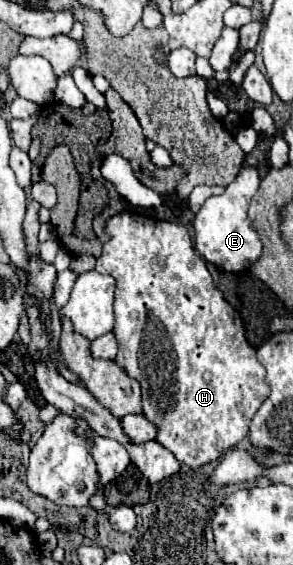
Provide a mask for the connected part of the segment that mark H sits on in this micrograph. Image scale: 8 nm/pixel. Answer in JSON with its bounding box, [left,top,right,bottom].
[95,213,269,467]

